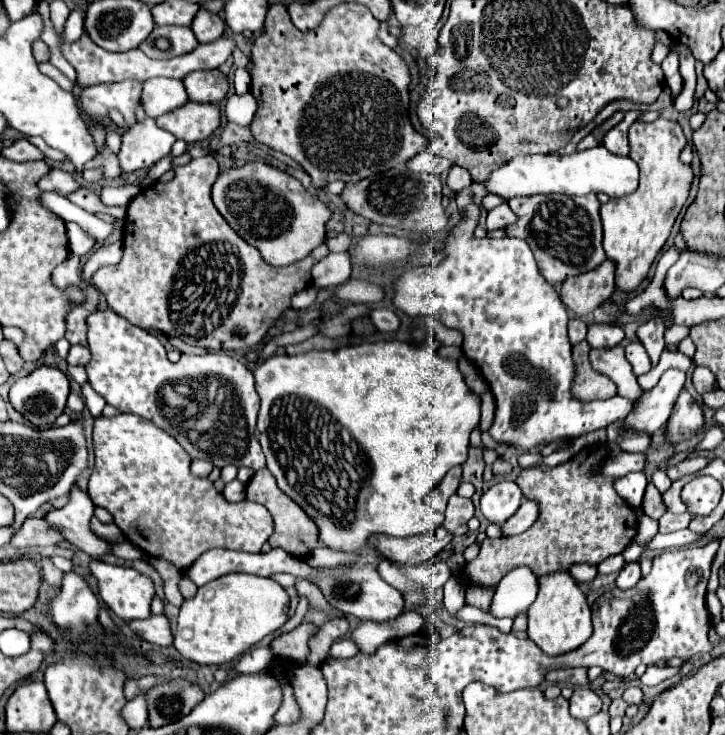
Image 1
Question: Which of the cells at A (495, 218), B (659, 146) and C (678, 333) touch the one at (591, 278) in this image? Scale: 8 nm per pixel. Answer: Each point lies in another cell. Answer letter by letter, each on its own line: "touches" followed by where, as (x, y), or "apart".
A: apart
B: touches (614, 271)
C: apart

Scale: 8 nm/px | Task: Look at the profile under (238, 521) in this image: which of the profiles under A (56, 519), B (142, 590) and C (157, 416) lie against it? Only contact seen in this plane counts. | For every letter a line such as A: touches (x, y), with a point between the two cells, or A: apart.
A: touches (91, 499)
B: apart
C: touches (161, 429)

